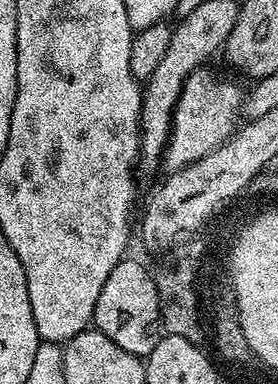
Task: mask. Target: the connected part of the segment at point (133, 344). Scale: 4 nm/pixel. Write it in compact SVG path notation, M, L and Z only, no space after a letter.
M124 257L116 269L108 273L108 281L104 281L104 289L100 289L100 298L96 301L92 323L96 330L104 333L104 337L116 341L120 349L128 349L128 353L145 357L156 349L160 338L158 290L151 268L130 258Z

